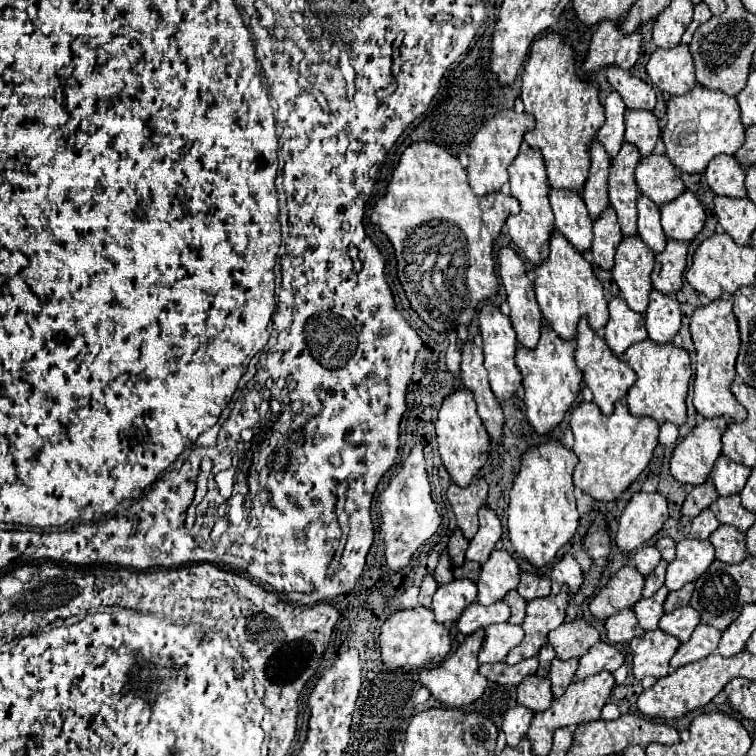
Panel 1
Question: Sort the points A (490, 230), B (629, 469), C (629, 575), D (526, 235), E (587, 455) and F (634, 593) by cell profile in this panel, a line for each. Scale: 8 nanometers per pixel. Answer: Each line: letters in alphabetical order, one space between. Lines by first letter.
A
B E
C F
D

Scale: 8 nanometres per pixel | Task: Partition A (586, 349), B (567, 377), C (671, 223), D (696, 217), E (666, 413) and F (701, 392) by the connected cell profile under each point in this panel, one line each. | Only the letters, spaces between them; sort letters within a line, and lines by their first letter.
A
B
C D
E
F

